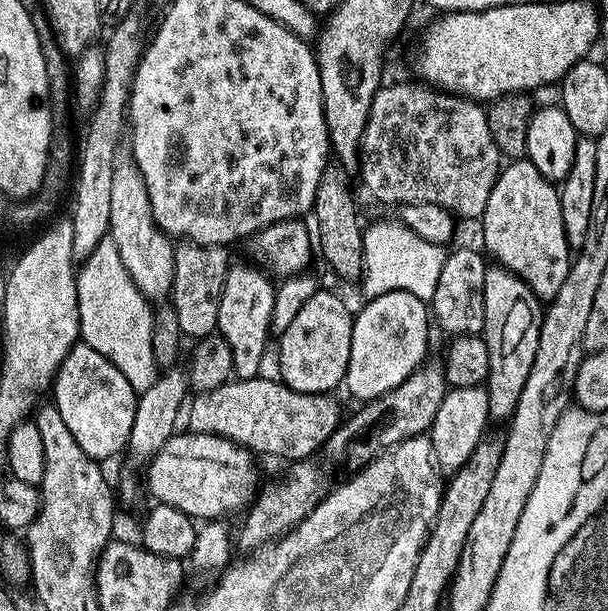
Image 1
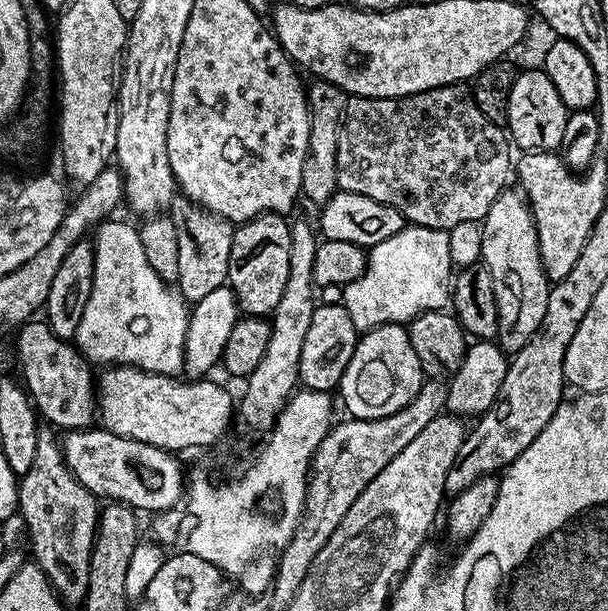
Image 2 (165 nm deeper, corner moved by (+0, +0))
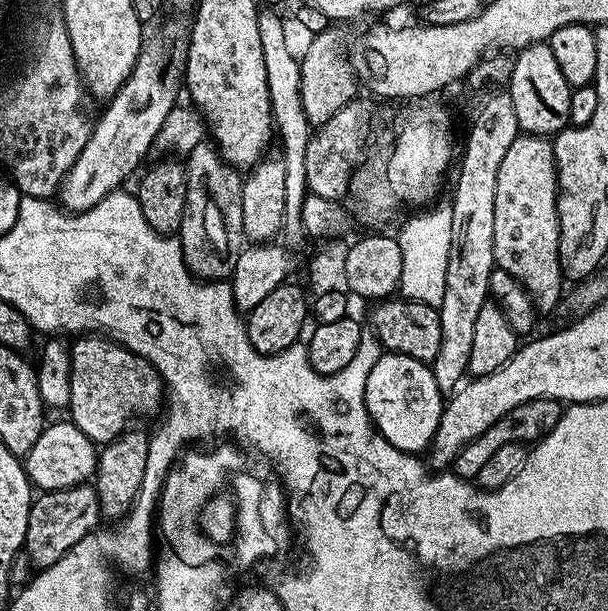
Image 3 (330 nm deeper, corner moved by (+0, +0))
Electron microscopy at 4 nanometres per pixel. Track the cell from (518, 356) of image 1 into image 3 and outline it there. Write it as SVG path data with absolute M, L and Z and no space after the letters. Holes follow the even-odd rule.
M527 134L516 136L510 142L510 150L506 150L506 158L502 158L502 166L498 166L498 186L494 190L494 258L496 267L506 270L529 292L541 313L550 311L559 300L561 303L566 288L558 250L557 191L551 139Z

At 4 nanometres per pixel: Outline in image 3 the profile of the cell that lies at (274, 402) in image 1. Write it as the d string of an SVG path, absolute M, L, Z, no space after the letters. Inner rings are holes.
M103 334L81 335L71 341L70 347L70 420L93 444L109 444L135 421L135 416L152 416L161 411L166 400L164 381L146 358Z

